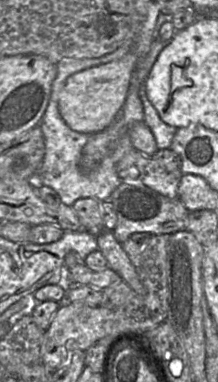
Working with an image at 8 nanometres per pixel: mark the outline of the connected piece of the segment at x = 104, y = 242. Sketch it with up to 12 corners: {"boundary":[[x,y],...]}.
{"boundary":[[113,231],[97,236],[98,249],[139,295],[146,290]]}

